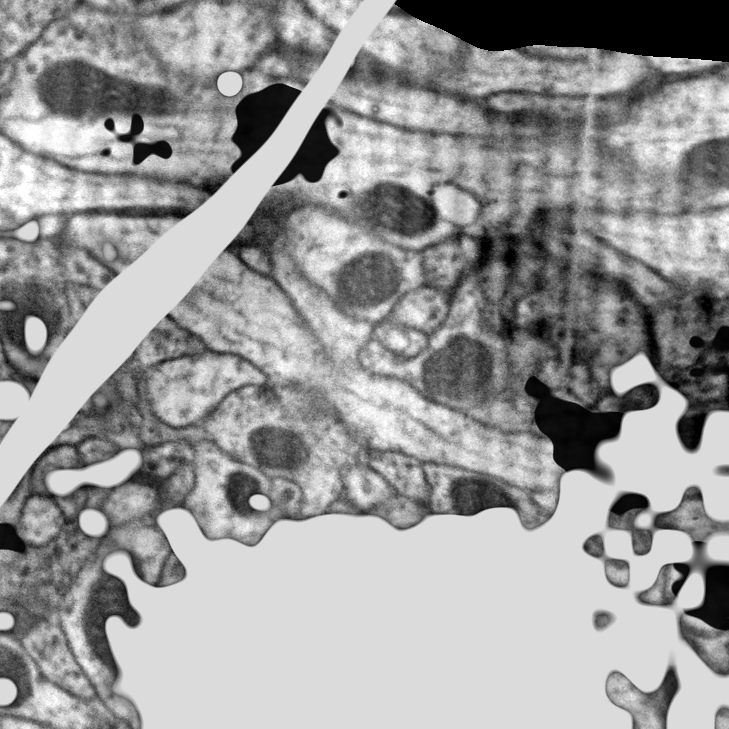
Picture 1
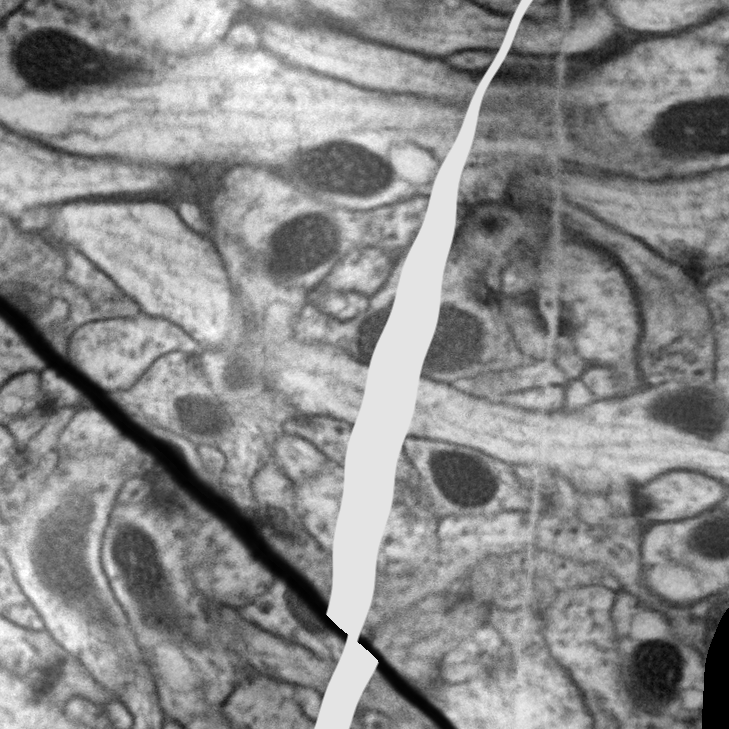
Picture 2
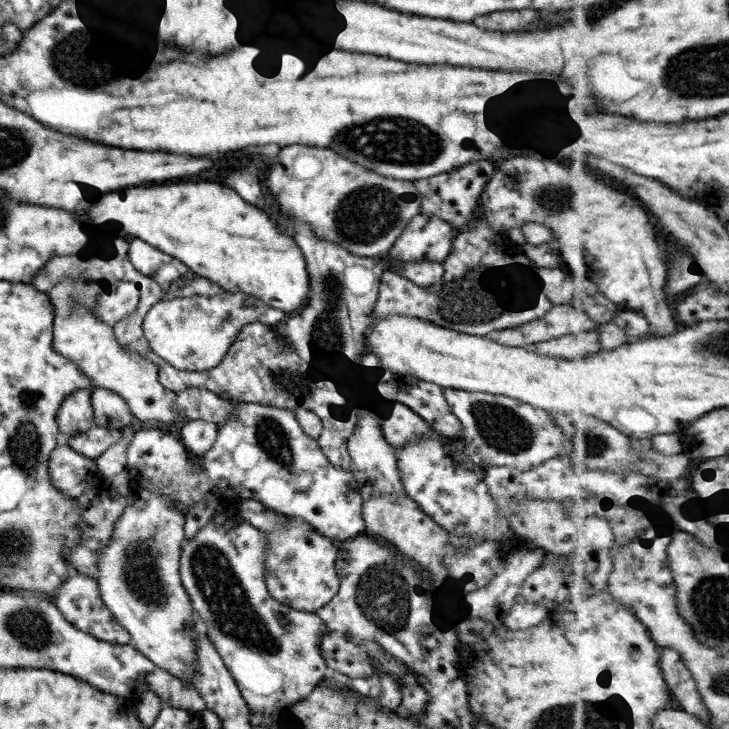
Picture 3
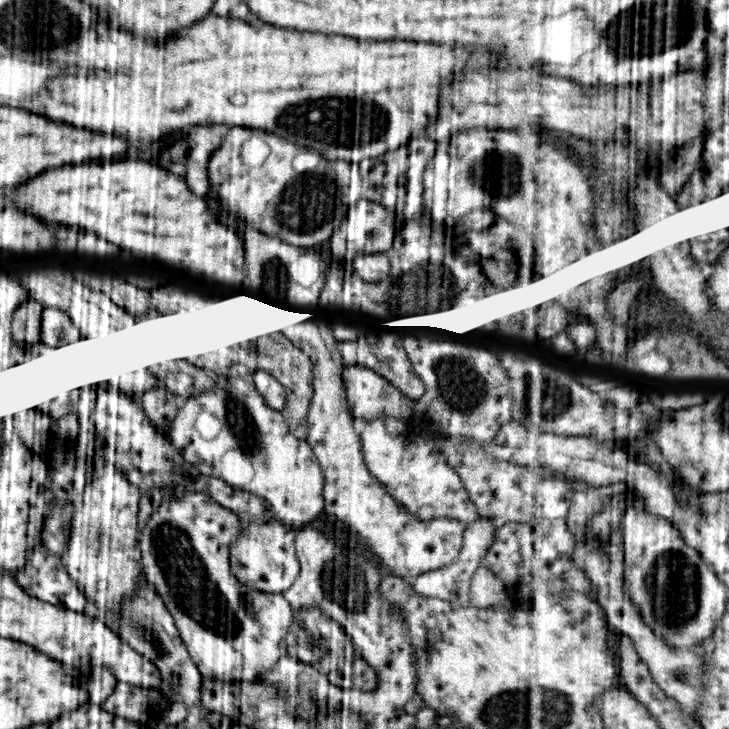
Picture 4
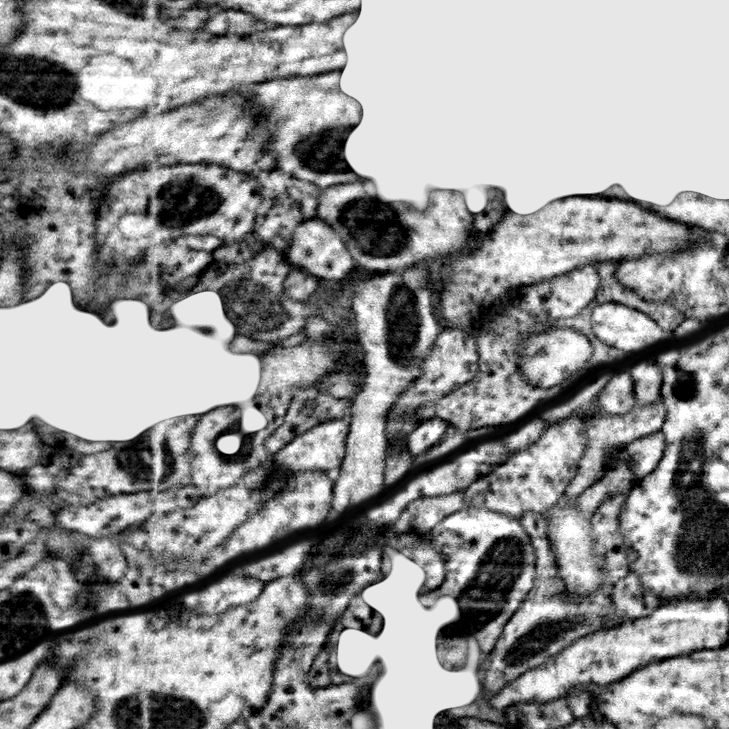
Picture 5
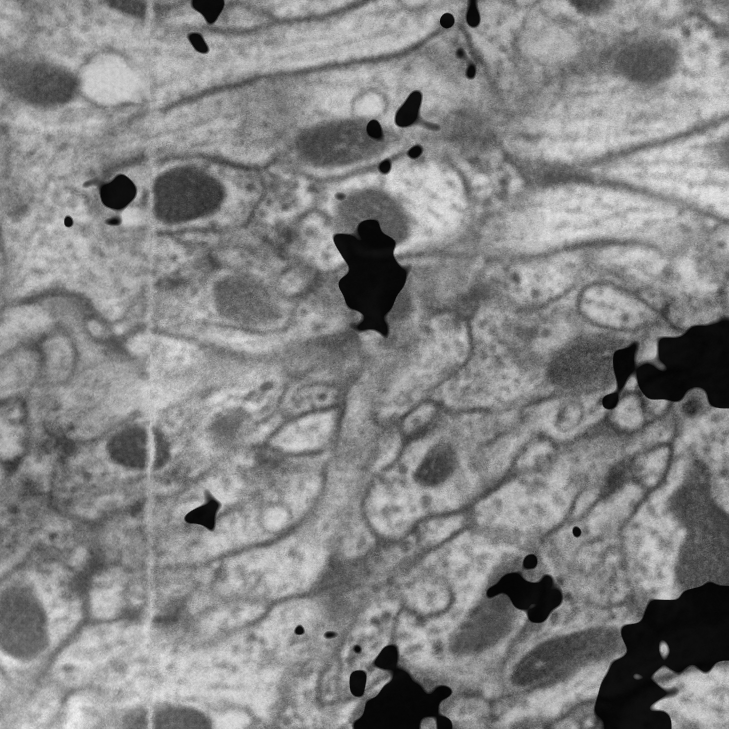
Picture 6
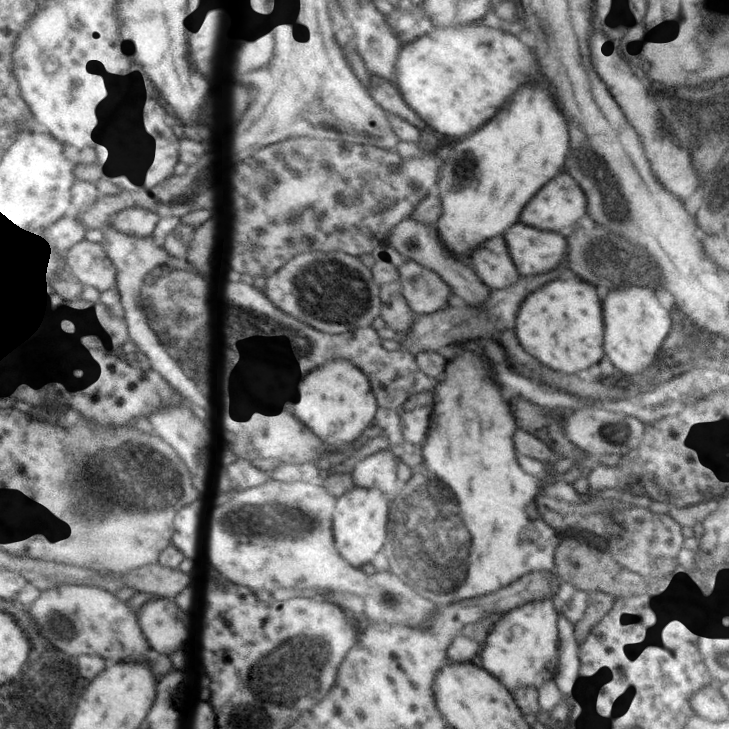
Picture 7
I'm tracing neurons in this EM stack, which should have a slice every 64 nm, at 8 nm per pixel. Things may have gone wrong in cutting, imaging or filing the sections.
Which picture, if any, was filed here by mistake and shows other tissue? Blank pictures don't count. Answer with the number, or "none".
7

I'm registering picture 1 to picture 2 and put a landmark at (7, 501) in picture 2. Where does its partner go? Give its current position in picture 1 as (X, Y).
(60, 571)

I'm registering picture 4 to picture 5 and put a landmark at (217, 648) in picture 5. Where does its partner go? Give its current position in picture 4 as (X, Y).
(463, 644)

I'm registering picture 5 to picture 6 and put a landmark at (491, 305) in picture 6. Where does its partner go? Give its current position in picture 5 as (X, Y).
(500, 325)

